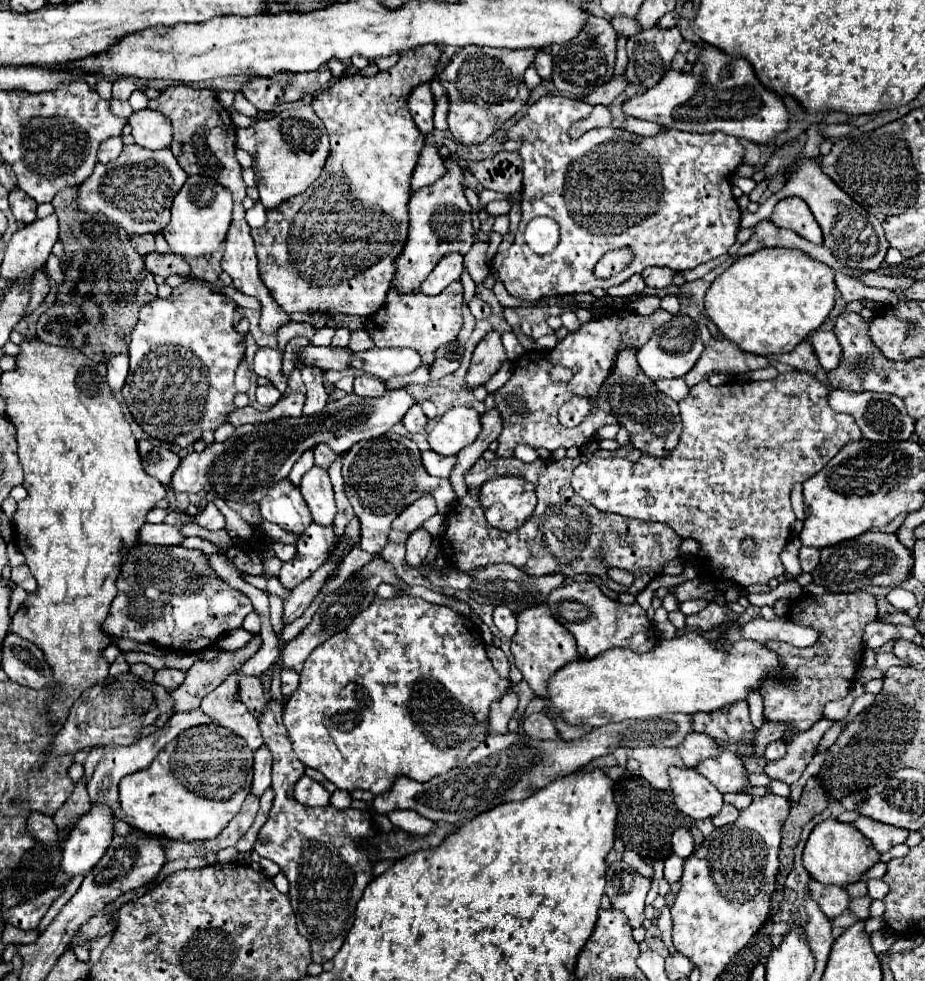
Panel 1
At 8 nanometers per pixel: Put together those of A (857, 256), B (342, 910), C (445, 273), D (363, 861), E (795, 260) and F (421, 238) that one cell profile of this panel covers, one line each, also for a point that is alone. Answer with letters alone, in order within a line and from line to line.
A
B D
C
E
F

